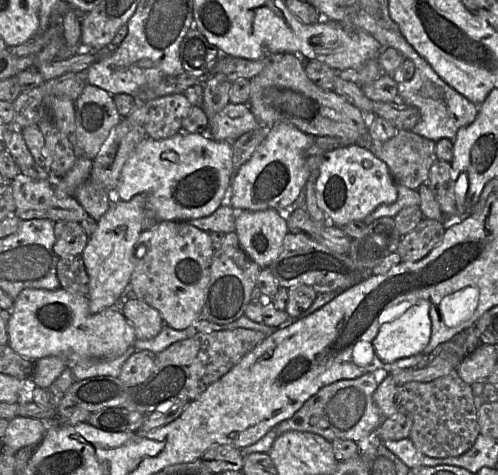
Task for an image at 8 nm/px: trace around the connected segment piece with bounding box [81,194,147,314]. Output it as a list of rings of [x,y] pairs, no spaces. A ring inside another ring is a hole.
[[[138,194],[129,201],[110,203],[108,211],[97,221],[97,229],[89,237],[81,255],[89,276],[88,300],[92,314],[111,308],[129,286],[146,208],[146,195]]]

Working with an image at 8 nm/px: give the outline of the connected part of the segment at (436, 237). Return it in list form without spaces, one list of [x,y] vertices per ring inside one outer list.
[[[424,217],[411,232],[402,236],[397,249],[402,261],[415,262],[423,259],[441,243],[445,230],[444,222]]]

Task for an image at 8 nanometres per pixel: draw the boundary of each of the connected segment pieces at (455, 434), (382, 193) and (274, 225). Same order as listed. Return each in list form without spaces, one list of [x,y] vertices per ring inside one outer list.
[[[456,370],[430,382],[408,382],[399,387],[401,406],[412,416],[409,439],[424,455],[456,457],[472,448],[480,435],[474,394]]]
[[[359,144],[339,147],[322,157],[316,180],[317,204],[335,226],[342,228],[352,221],[364,221],[381,204],[394,203],[397,184],[387,164],[368,148]]]
[[[275,209],[238,211],[235,225],[241,248],[261,268],[276,260],[289,233],[286,220]]]

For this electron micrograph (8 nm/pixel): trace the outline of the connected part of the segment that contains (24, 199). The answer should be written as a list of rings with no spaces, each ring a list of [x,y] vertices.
[[[19,173],[11,180],[15,216],[21,220],[49,219],[80,223],[88,214],[81,204],[53,186],[48,180],[36,180]]]

